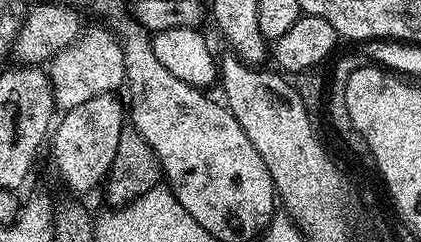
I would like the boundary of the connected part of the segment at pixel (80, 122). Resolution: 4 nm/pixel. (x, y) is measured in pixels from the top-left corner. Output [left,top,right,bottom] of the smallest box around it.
[51,93,127,191]

